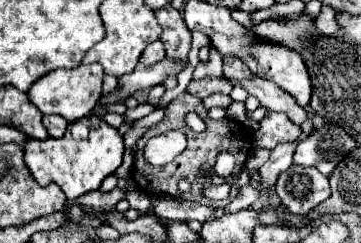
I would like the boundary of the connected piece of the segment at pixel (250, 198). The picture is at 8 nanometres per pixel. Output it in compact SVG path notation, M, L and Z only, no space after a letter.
M252 183L252 185L246 185L246 187L240 187L238 195L236 195L234 201L226 207L226 211L232 209L232 213L236 213L236 211L240 211L240 209L246 209L246 207L252 205L258 197L260 197L260 191L254 187L254 183Z

